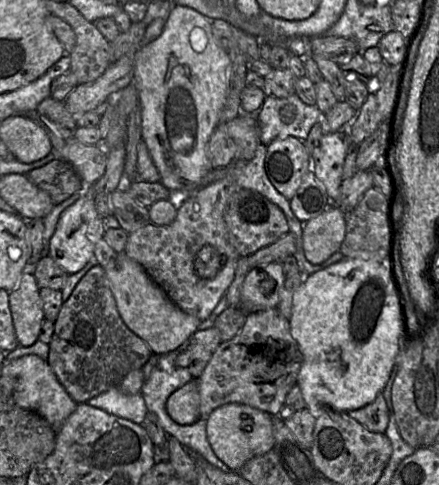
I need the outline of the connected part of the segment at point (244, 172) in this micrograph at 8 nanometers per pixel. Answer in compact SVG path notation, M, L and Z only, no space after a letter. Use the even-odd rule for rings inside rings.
M261 143L258 145L258 147L255 151L255 155L251 160L238 161L236 164L234 164L234 166L232 168L229 168L227 170L226 169L212 169L209 172L209 174L206 176L206 178L204 180L204 185L202 185L201 187L207 186L212 182L222 179L226 174L232 174L234 176L234 181L237 184L237 186L239 187L239 189L248 189L251 191L258 192L262 196L267 198L269 201L276 204L283 211L283 213L287 219L288 226L290 228L290 233L292 233L296 239L296 251L294 252L293 255L297 261L297 264L299 266L301 273L306 273L308 275L311 275L311 274L313 274L317 271L320 271L322 269L325 269L326 267L328 267L336 262L339 262L340 260L345 258L345 256L342 253L335 252L323 263L317 264L317 265L310 263L306 259L304 250L303 250L303 225L304 225L304 223L302 223L293 213L293 211L290 207L290 201L288 199L286 199L281 193L279 193L276 190L276 188L272 185L270 180L268 179L266 172L265 172L265 167L264 167L265 154L266 154L266 146Z

